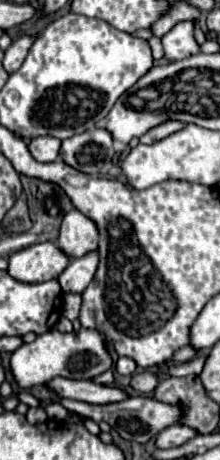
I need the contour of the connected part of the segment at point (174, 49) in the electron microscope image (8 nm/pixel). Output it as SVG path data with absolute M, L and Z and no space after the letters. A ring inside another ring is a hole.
M194 20L178 22L170 32L162 36L164 58L168 62L184 60L192 54L200 52L200 45L194 40Z

